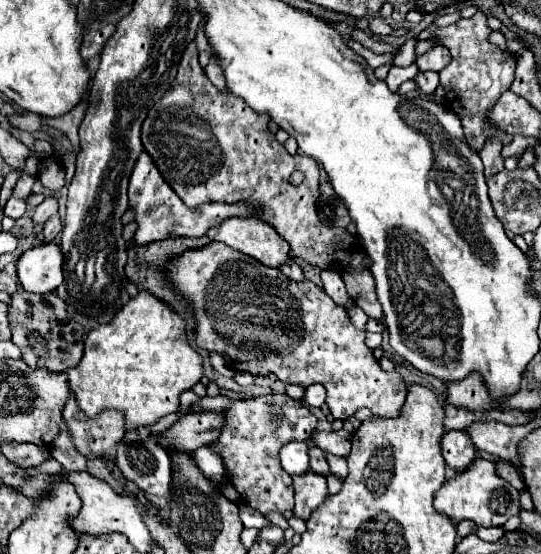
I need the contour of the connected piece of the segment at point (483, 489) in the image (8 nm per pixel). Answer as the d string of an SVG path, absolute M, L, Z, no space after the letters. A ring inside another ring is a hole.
M477 458L467 472L461 472L459 476L453 476L451 480L447 480L435 492L433 506L439 514L445 514L453 524L471 520L477 526L503 526L513 514L521 510L519 492L497 476L493 462L487 462L481 458Z

